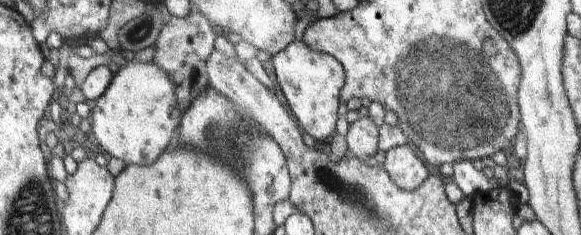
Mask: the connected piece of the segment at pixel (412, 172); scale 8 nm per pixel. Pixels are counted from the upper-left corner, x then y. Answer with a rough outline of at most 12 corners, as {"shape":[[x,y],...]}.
{"shape":[[411,144],[388,150],[384,167],[405,192],[430,175]]}

